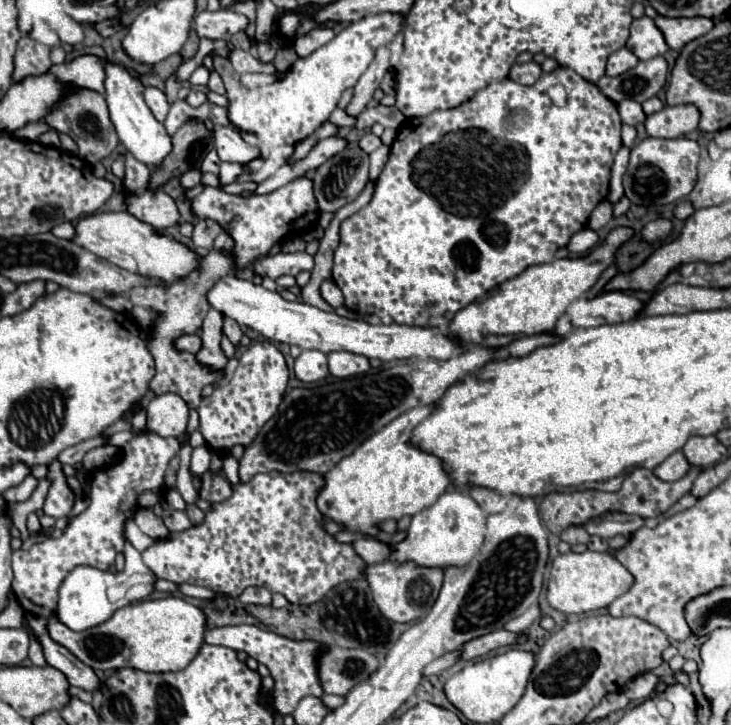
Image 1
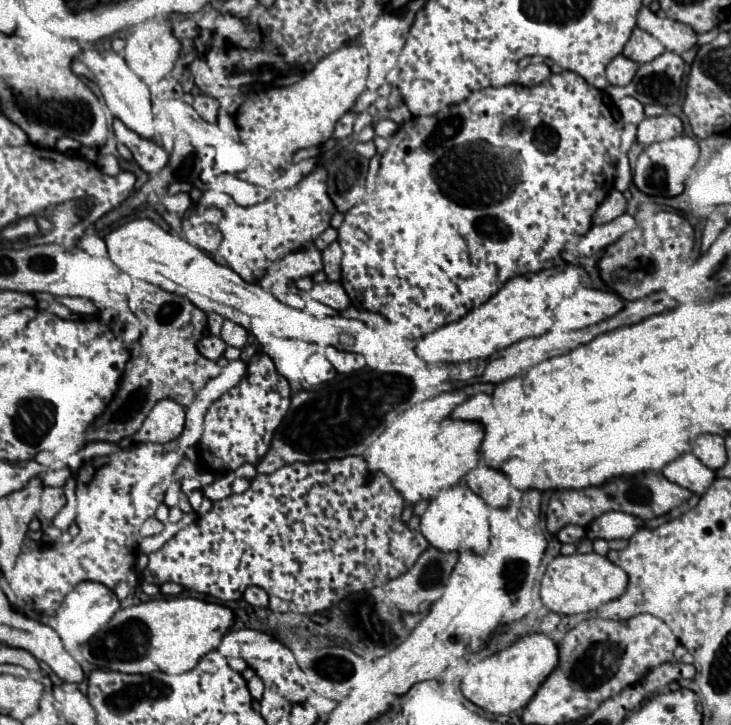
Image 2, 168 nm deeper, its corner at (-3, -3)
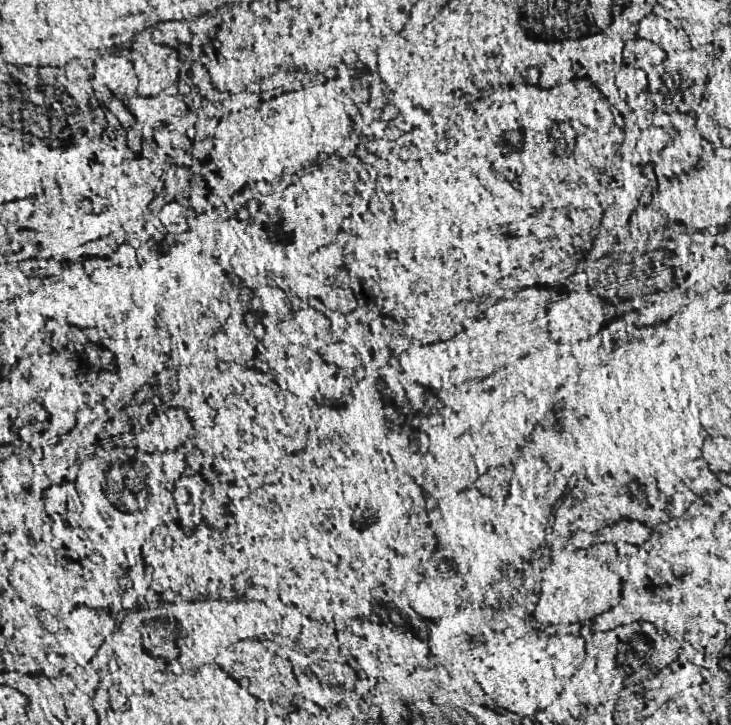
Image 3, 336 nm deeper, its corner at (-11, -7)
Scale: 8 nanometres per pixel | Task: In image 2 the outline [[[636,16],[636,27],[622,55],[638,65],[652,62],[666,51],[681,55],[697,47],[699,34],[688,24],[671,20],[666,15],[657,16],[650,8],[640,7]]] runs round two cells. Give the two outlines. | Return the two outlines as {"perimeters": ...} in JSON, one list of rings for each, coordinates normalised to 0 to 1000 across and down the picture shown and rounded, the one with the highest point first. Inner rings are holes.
{"perimeters":[[[[876,10],[870,22],[870,37],[892,47],[912,70],[932,76],[953,65],[956,47],[941,33],[918,28],[911,21],[899,22],[889,11]]],[[[869,37],[859,59],[854,62],[851,76],[877,90],[892,86],[899,77],[911,70],[907,61],[899,52],[895,52],[892,47]]]]}

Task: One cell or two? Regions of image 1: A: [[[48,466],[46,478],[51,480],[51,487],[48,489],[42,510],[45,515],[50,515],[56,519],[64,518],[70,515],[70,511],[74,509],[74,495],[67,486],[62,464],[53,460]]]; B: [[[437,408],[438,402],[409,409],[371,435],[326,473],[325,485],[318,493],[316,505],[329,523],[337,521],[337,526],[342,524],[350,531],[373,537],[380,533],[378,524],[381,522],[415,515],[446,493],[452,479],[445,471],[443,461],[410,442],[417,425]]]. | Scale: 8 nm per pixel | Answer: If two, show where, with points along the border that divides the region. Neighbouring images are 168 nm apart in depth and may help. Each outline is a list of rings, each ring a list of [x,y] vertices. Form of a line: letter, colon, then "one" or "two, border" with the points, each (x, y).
A: one
B: one

